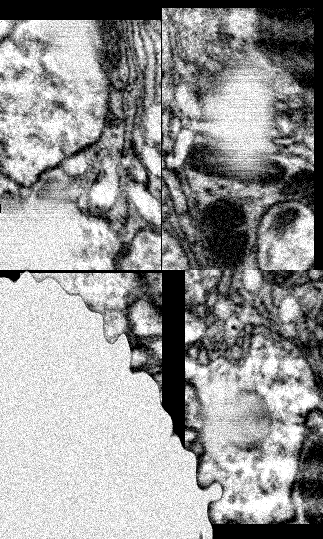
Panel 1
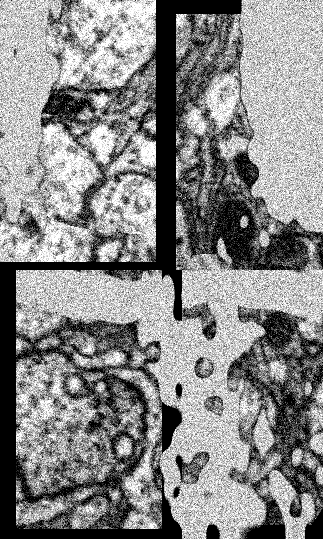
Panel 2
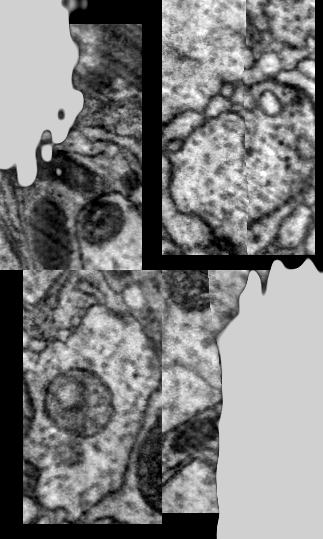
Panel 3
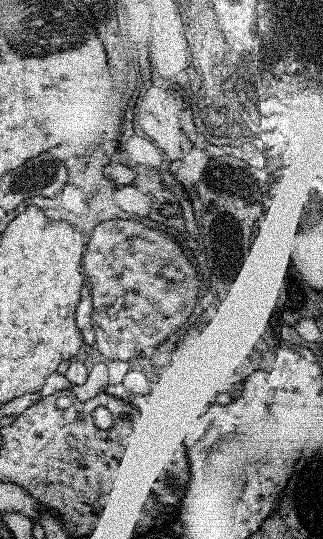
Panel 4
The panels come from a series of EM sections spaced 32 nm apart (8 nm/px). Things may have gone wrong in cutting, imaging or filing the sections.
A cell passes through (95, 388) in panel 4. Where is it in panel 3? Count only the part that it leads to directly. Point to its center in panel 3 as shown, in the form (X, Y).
(270, 64)

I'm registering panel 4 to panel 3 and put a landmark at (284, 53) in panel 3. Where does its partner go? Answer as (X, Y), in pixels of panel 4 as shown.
(111, 366)

